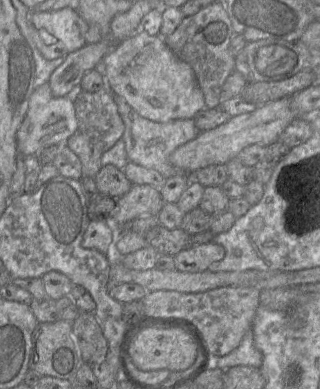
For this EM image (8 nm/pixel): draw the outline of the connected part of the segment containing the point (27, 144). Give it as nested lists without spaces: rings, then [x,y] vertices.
[[[48,83],[35,88],[29,99],[26,116],[16,133],[17,152],[25,158],[36,158],[39,152],[54,144],[65,144],[78,132],[72,96],[54,97]]]

